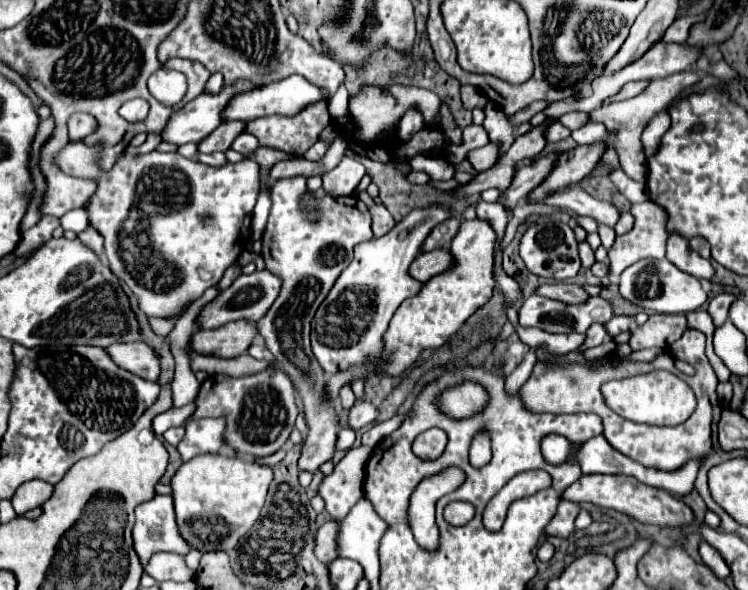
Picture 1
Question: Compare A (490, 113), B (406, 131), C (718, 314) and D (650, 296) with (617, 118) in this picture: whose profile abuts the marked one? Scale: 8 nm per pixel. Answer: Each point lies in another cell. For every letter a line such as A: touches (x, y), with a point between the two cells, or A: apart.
A: apart
B: apart
C: apart
D: apart

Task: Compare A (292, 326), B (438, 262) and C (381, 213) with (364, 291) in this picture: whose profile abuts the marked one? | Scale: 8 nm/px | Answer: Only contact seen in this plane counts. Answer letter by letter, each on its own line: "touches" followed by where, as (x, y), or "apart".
A: touches (320, 305)
B: touches (410, 274)
C: touches (387, 232)

